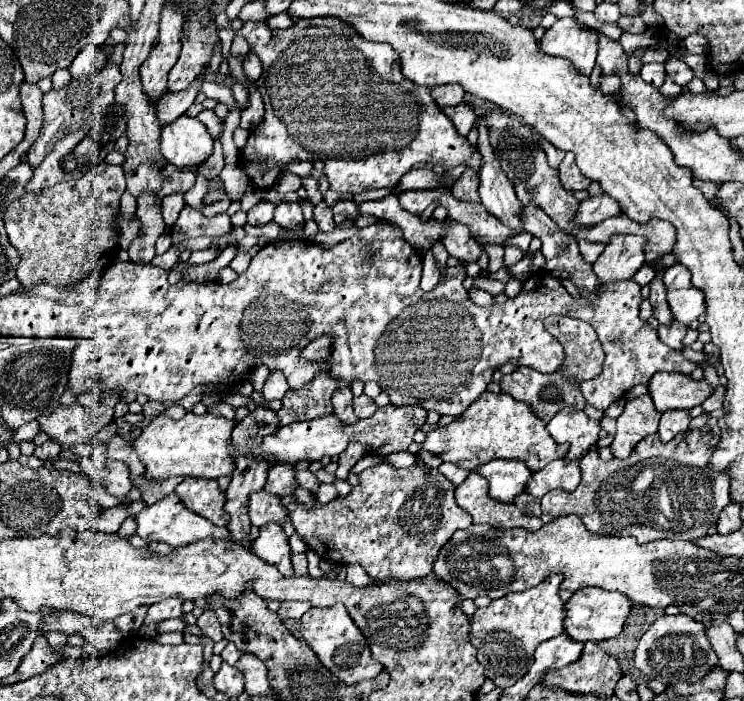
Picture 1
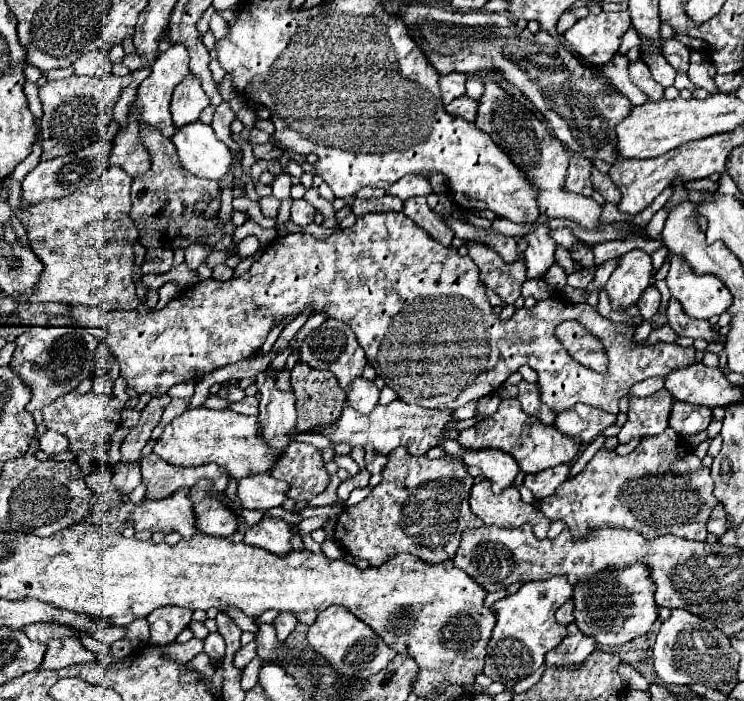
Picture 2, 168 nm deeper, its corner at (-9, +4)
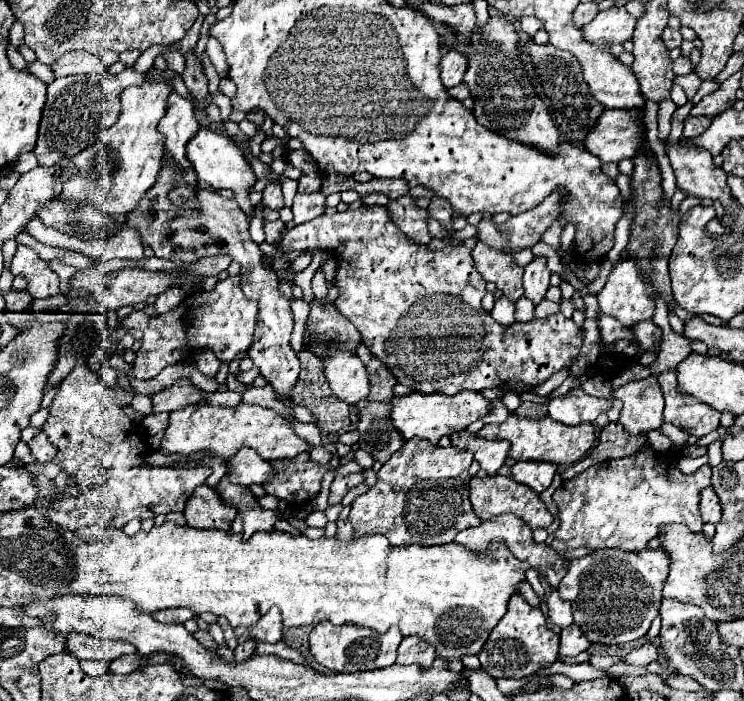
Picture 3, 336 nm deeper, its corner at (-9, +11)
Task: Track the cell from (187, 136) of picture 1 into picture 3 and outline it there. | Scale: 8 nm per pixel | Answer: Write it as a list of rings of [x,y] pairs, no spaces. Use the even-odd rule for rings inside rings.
[[[199,128],[199,132],[195,134],[195,138],[189,140],[189,146],[187,146],[187,158],[189,162],[193,164],[193,170],[197,172],[197,178],[201,182],[205,182],[207,186],[211,186],[213,190],[219,190],[219,188],[229,188],[233,190],[233,200],[239,204],[239,208],[249,214],[251,212],[251,202],[249,202],[249,192],[253,188],[253,184],[257,182],[251,166],[247,164],[243,152],[227,138],[227,136],[221,136],[221,134],[215,134],[207,128]]]

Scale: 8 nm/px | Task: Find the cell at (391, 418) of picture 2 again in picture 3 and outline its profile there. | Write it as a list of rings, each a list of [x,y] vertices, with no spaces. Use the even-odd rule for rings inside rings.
[[[465,390],[461,394],[455,396],[445,396],[445,394],[409,394],[409,396],[395,396],[393,398],[393,410],[391,410],[391,420],[395,424],[397,430],[401,430],[405,440],[411,438],[425,438],[431,444],[437,444],[441,436],[449,436],[453,432],[465,430],[471,422],[483,418],[485,414],[489,414],[491,402],[487,398],[483,398],[479,392],[471,392]]]

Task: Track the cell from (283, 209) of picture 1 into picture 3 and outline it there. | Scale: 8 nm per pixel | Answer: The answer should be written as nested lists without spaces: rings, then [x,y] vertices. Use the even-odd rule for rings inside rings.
[[[321,190],[311,192],[311,194],[297,194],[293,200],[293,222],[295,224],[305,224],[325,212],[325,194]]]

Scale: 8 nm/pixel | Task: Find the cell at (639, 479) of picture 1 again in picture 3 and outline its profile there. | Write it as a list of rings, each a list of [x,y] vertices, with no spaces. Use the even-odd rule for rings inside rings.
[[[653,448],[639,452],[629,458],[619,460],[607,460],[597,466],[591,466],[583,474],[575,476],[573,480],[567,480],[557,488],[561,490],[577,490],[579,496],[555,496],[553,500],[559,508],[561,528],[555,532],[555,548],[557,550],[573,550],[573,548],[621,548],[627,552],[645,550],[649,540],[657,538],[661,532],[661,526],[667,524],[685,524],[693,532],[701,532],[703,520],[699,514],[699,494],[703,488],[711,486],[711,466],[701,466],[695,474],[683,474],[677,468],[677,460],[681,458],[681,452],[669,452],[669,454],[657,454]]]

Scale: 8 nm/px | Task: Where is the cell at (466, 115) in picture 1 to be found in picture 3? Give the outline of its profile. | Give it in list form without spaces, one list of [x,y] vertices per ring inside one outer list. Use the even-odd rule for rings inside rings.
[[[465,82],[453,86],[453,90],[449,90],[449,94],[451,94],[455,100],[459,100],[465,108],[469,108],[469,110],[473,108],[473,100],[471,100],[471,96],[469,96],[469,88],[467,88]]]

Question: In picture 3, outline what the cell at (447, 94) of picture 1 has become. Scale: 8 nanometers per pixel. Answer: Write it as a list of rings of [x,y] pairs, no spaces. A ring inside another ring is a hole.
[[[449,50],[441,58],[441,80],[445,88],[453,88],[463,80],[463,74],[467,70],[467,58],[455,50]]]

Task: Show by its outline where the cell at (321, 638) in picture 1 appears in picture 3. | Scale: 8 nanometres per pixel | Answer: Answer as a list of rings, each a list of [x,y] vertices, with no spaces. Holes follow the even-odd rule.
[[[319,622],[311,634],[311,654],[313,658],[331,672],[361,672],[361,670],[377,670],[395,664],[397,648],[403,640],[399,628],[389,628],[385,634],[379,634],[369,628],[359,628],[353,624],[335,626],[331,622]]]

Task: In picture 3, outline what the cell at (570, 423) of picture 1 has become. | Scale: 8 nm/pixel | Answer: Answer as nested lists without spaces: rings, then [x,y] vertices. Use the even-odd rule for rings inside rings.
[[[581,388],[569,390],[565,396],[555,396],[549,400],[549,418],[567,426],[577,426],[581,422],[595,422],[601,412],[611,408],[611,400],[595,398],[585,394]]]

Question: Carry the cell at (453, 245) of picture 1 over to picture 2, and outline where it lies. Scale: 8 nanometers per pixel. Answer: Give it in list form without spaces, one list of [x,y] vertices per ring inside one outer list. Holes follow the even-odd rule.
[[[465,241],[469,257],[477,263],[481,281],[491,287],[505,303],[515,303],[521,295],[521,283],[525,281],[525,259],[515,263],[505,263],[495,251],[483,243]]]

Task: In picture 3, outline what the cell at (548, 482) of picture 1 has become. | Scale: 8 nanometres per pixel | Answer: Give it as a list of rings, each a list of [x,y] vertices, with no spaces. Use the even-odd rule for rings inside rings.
[[[533,460],[515,462],[511,466],[511,480],[533,488],[537,494],[547,490],[557,472],[555,464],[533,464]]]

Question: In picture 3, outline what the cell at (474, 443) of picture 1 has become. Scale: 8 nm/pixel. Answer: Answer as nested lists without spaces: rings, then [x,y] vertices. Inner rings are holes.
[[[509,414],[503,424],[487,424],[481,432],[481,438],[487,440],[507,440],[511,444],[509,456],[513,460],[539,460],[539,462],[553,462],[553,464],[575,464],[595,446],[597,442],[597,426],[595,424],[579,424],[579,426],[565,426],[553,422],[549,416],[541,420],[519,418]]]

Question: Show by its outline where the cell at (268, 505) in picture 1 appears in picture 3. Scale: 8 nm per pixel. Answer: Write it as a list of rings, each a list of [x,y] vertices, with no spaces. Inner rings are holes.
[[[241,448],[235,456],[227,460],[229,480],[233,484],[249,486],[249,484],[263,484],[273,476],[273,468],[267,460],[263,460],[253,448]]]

